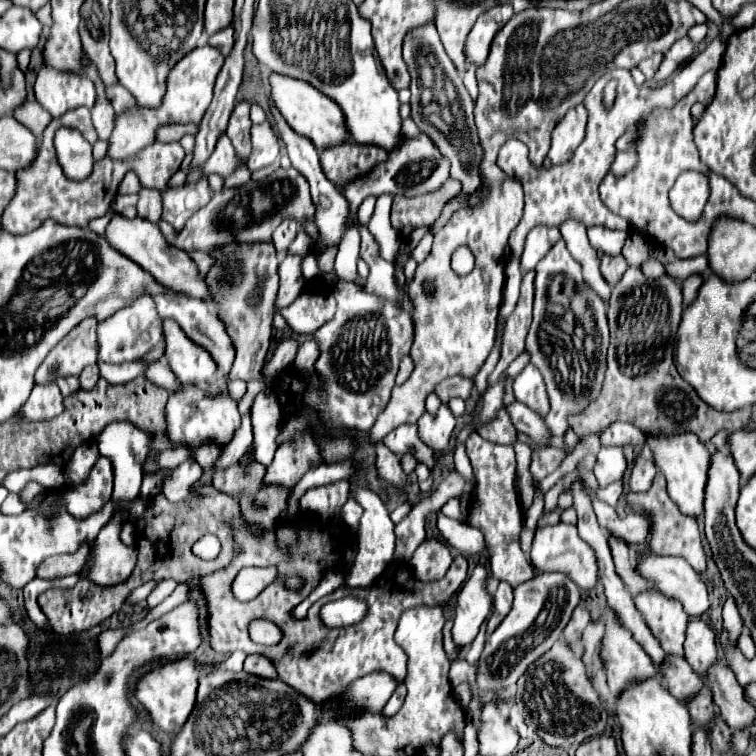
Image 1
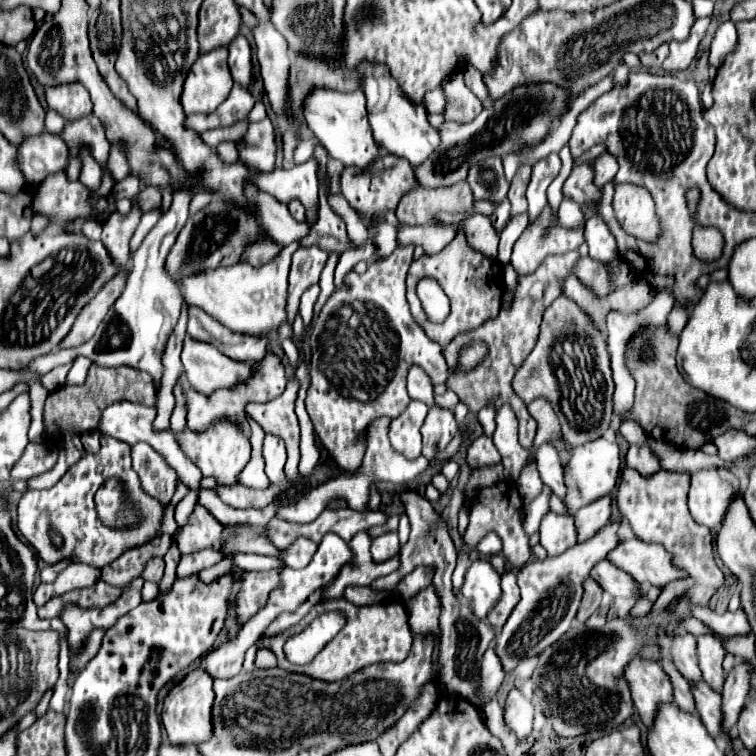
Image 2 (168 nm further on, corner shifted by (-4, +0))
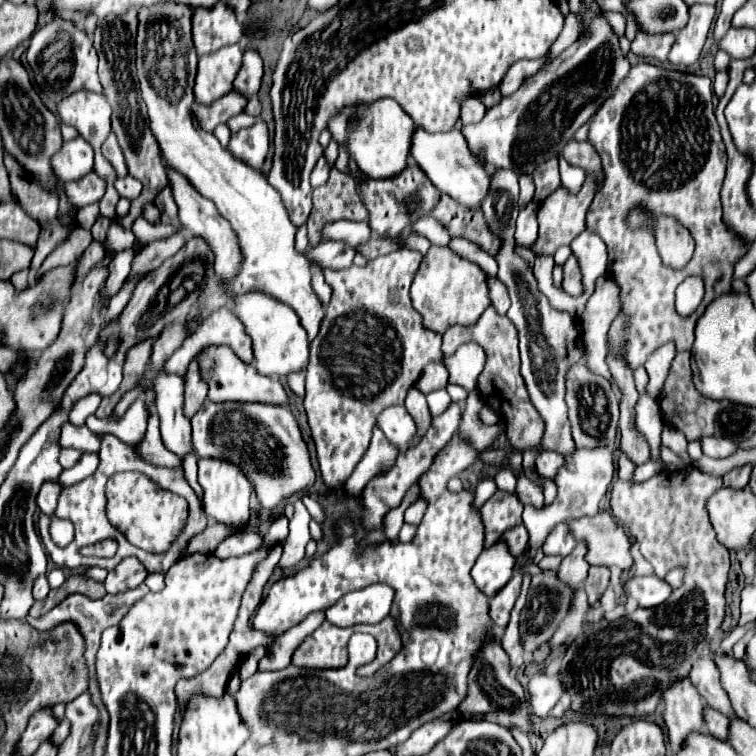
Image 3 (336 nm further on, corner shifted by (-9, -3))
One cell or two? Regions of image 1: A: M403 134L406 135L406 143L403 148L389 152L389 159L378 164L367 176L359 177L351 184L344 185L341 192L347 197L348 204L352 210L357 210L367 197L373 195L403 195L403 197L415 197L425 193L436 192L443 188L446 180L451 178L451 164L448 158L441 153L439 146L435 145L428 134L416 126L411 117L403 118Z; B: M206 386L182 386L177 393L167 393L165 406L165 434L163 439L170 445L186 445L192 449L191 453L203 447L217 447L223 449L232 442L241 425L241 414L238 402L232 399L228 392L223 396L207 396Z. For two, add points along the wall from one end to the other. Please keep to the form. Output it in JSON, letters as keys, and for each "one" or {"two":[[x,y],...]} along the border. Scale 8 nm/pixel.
{"A":"one","B":"one"}

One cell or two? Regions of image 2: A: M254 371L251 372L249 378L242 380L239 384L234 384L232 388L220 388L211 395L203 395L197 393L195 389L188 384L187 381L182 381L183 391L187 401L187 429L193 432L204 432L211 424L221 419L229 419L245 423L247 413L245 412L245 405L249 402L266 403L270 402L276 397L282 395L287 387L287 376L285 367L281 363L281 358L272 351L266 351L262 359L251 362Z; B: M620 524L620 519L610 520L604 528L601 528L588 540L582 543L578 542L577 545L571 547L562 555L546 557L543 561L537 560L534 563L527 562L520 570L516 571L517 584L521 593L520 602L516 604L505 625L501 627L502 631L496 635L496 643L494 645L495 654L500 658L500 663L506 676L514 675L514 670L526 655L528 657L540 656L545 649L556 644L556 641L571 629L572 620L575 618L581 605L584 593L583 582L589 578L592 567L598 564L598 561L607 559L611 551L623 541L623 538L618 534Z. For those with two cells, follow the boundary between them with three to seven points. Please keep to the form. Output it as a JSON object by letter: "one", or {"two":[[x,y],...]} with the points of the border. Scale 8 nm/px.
{"A":"one","B":"one"}

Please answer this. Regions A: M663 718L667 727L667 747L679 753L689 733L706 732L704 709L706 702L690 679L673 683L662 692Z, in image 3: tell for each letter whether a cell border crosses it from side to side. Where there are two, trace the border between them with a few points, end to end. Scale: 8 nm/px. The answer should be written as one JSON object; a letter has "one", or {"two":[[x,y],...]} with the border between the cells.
{"A":"one"}

